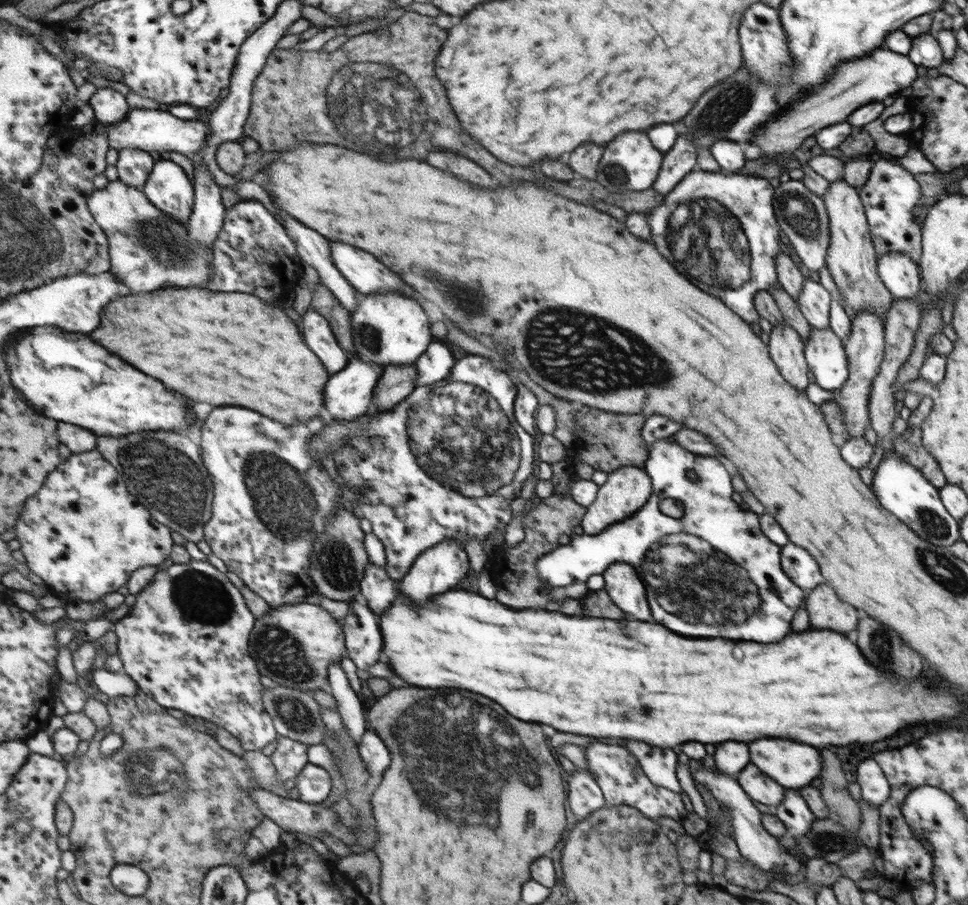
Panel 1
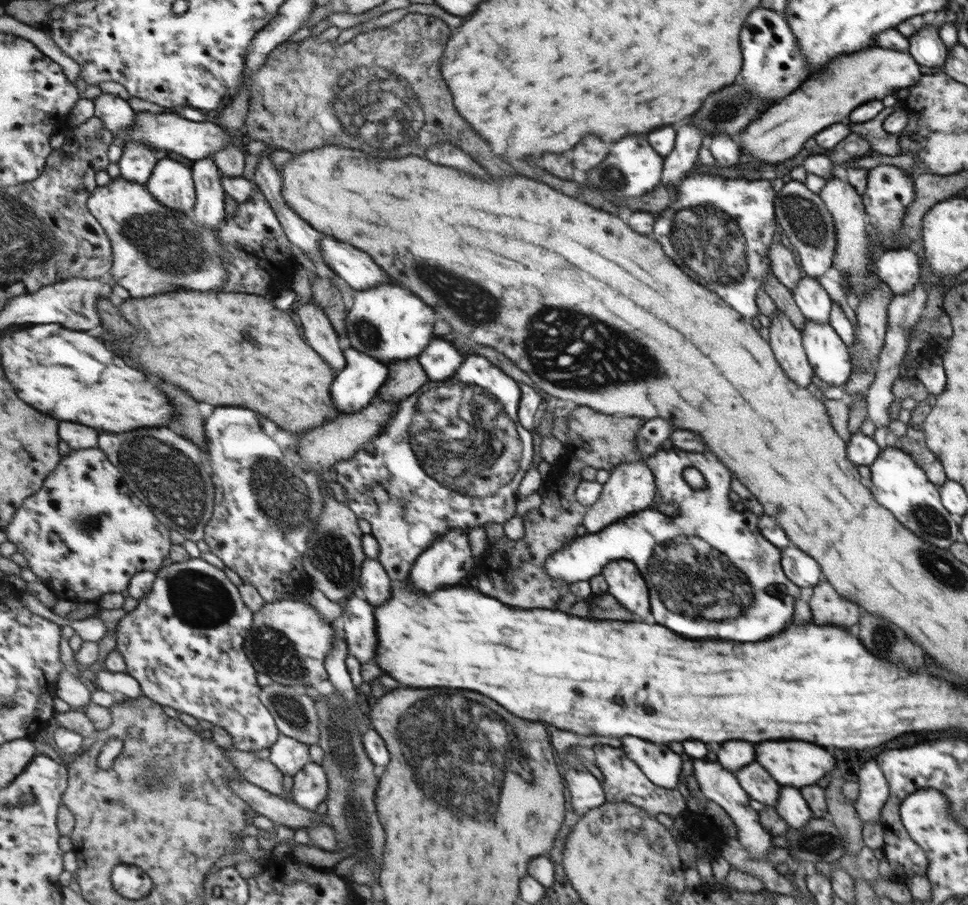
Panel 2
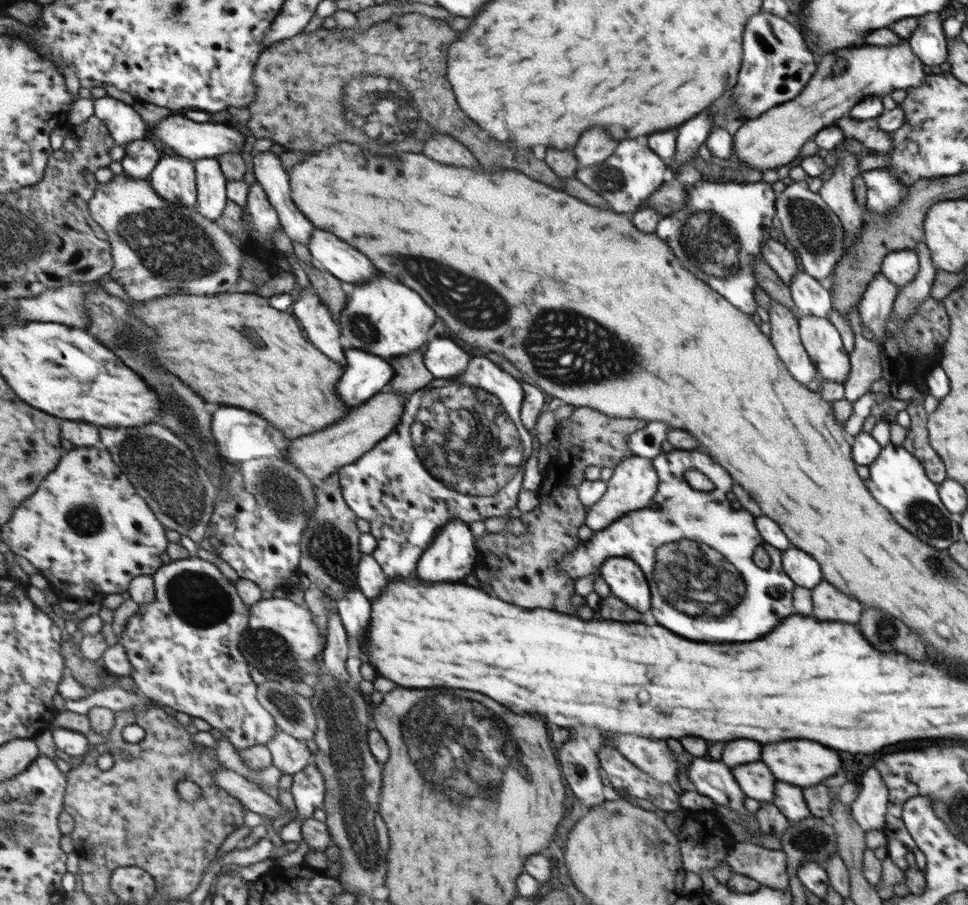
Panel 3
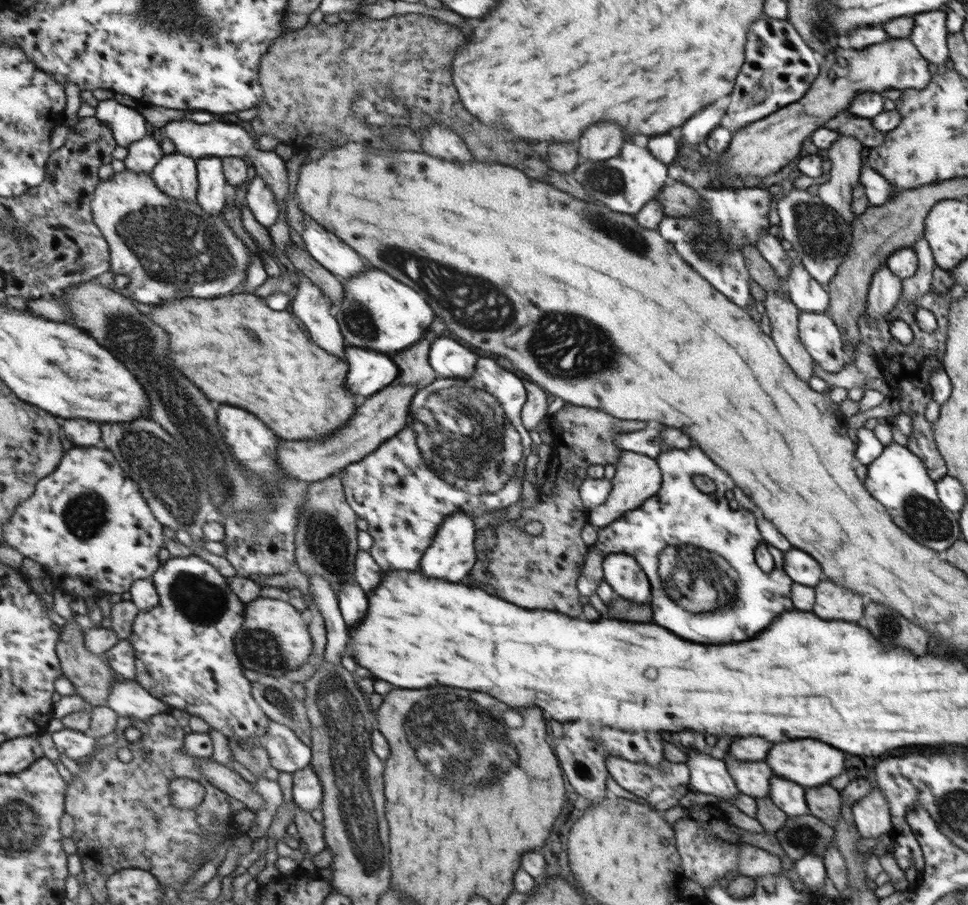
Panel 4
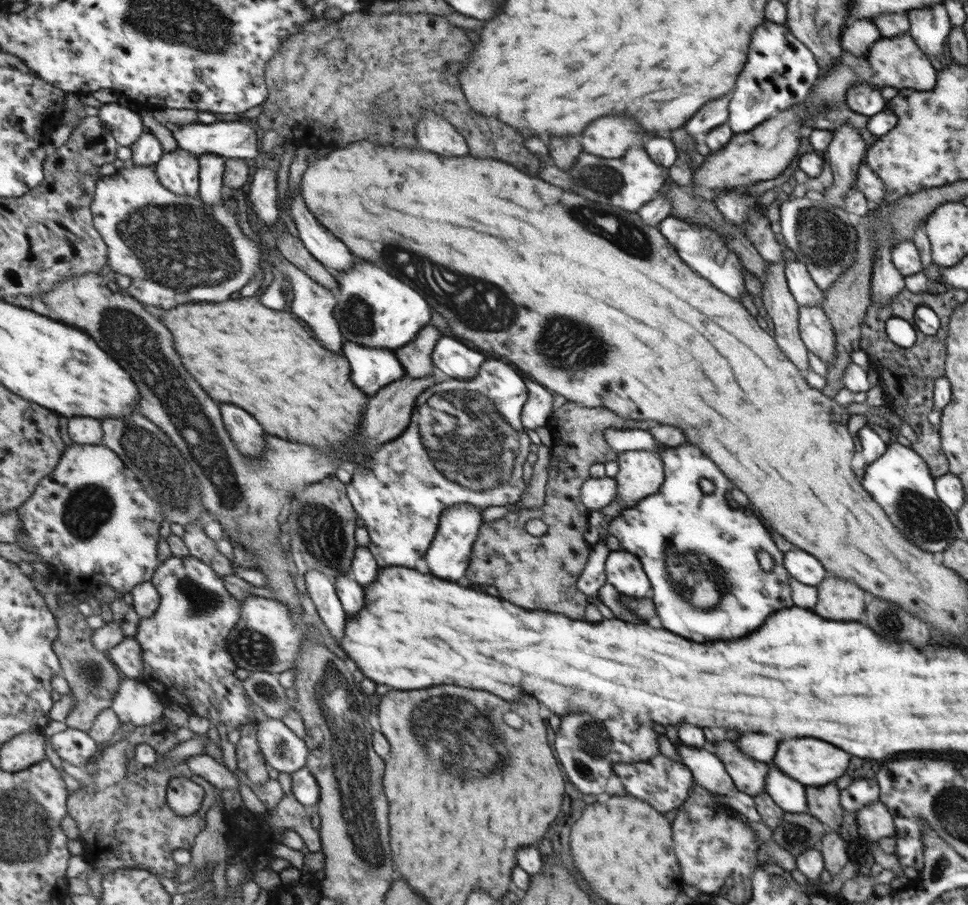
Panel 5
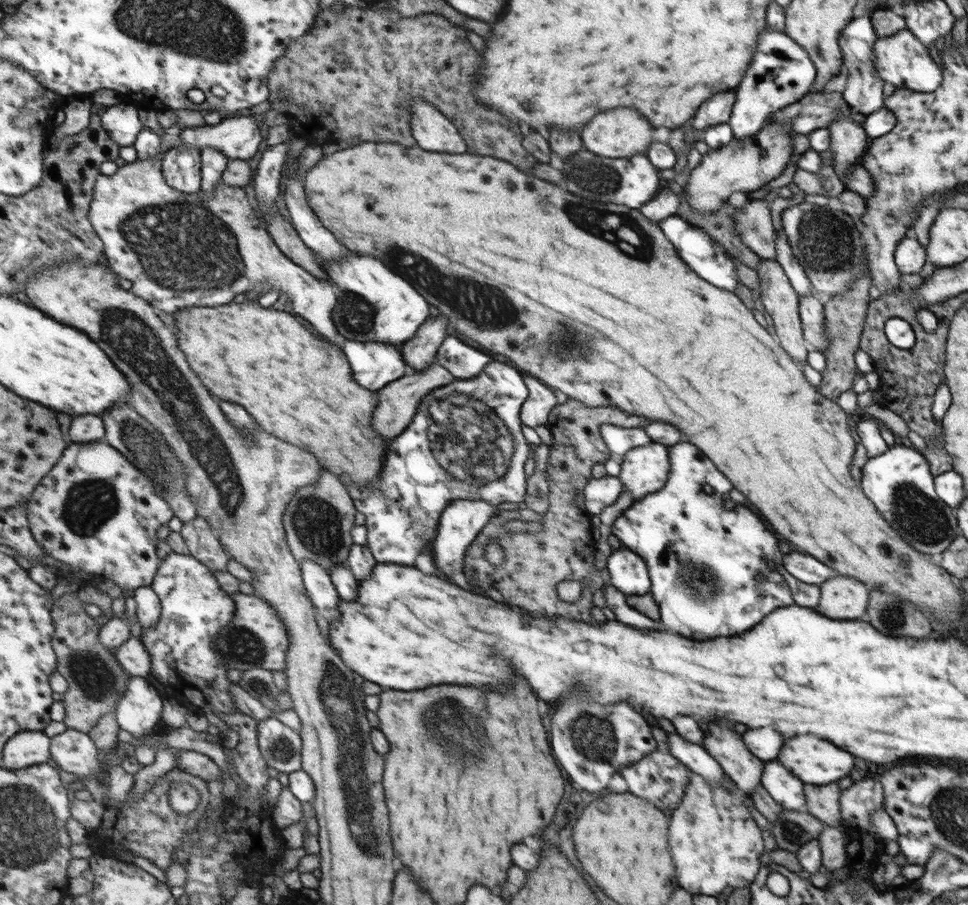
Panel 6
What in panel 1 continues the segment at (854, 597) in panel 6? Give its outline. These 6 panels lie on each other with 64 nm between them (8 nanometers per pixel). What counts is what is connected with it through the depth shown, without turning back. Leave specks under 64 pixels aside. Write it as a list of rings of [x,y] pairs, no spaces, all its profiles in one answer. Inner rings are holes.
[[[819,584],[804,604],[810,618],[810,626],[816,630],[830,628],[836,632],[850,632],[858,624],[858,610],[838,600],[830,584]]]

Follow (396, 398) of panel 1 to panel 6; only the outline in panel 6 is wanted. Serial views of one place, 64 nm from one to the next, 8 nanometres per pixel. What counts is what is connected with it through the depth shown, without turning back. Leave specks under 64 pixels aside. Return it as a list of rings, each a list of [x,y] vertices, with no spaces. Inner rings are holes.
[[[439,315],[428,319],[420,326],[418,332],[406,343],[402,344],[402,353],[408,366],[414,371],[426,371],[434,363],[440,345],[447,338],[449,318]]]

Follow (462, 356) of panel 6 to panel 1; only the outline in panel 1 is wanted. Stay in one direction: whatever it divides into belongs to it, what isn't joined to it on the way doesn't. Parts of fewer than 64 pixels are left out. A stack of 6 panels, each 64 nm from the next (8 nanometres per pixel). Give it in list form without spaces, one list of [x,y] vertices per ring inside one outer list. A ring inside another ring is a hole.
[[[437,340],[427,348],[427,352],[420,356],[415,363],[419,370],[417,378],[418,385],[432,386],[435,382],[444,381],[451,373],[452,367],[456,364],[452,350],[443,343],[443,340]]]

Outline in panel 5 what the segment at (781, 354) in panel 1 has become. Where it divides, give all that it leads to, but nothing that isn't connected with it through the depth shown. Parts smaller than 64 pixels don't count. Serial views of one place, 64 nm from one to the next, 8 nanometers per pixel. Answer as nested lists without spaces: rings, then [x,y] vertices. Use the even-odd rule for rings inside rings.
[[[770,263],[768,266],[761,298],[773,320],[779,347],[801,371],[808,370],[807,346],[800,340],[802,333],[798,330],[798,301],[787,283],[786,269],[782,264]]]

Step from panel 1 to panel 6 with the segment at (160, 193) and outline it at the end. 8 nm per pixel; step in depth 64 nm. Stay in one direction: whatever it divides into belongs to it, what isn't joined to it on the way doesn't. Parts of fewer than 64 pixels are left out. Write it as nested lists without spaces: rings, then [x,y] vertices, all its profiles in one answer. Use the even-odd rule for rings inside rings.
[[[183,146],[174,148],[164,155],[164,174],[168,182],[188,194],[203,191],[203,152]]]

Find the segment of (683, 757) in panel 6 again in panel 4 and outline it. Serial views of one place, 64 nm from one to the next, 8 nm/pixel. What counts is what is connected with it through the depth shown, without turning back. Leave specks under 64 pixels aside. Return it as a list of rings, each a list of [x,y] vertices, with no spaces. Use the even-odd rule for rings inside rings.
[[[689,750],[688,760],[685,762],[691,768],[691,781],[694,790],[713,794],[727,800],[734,798],[741,792],[730,776],[724,760],[716,760],[710,754]]]

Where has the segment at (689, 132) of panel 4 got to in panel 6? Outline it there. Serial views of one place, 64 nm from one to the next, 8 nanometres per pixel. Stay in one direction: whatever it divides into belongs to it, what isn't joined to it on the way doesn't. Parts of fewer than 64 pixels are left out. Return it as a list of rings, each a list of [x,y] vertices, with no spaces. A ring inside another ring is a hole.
[[[720,92],[720,96],[712,96],[700,112],[696,112],[692,130],[706,130],[714,125],[724,124],[730,120],[733,104],[736,102],[734,92]]]

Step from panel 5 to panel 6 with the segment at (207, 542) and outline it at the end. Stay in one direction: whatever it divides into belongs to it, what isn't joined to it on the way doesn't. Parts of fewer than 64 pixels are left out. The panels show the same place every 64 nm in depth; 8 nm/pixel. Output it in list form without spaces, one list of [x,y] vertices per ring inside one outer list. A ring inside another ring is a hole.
[[[204,517],[191,520],[183,528],[183,537],[191,548],[192,555],[199,557],[213,570],[227,571],[231,554],[225,549],[221,538],[214,536],[213,526]]]

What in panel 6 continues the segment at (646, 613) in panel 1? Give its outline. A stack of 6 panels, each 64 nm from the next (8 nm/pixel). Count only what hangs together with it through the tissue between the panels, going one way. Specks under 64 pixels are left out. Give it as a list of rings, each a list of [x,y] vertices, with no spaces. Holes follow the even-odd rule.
[[[628,547],[613,549],[607,558],[611,584],[625,595],[643,595],[651,592],[651,578],[645,560]]]

